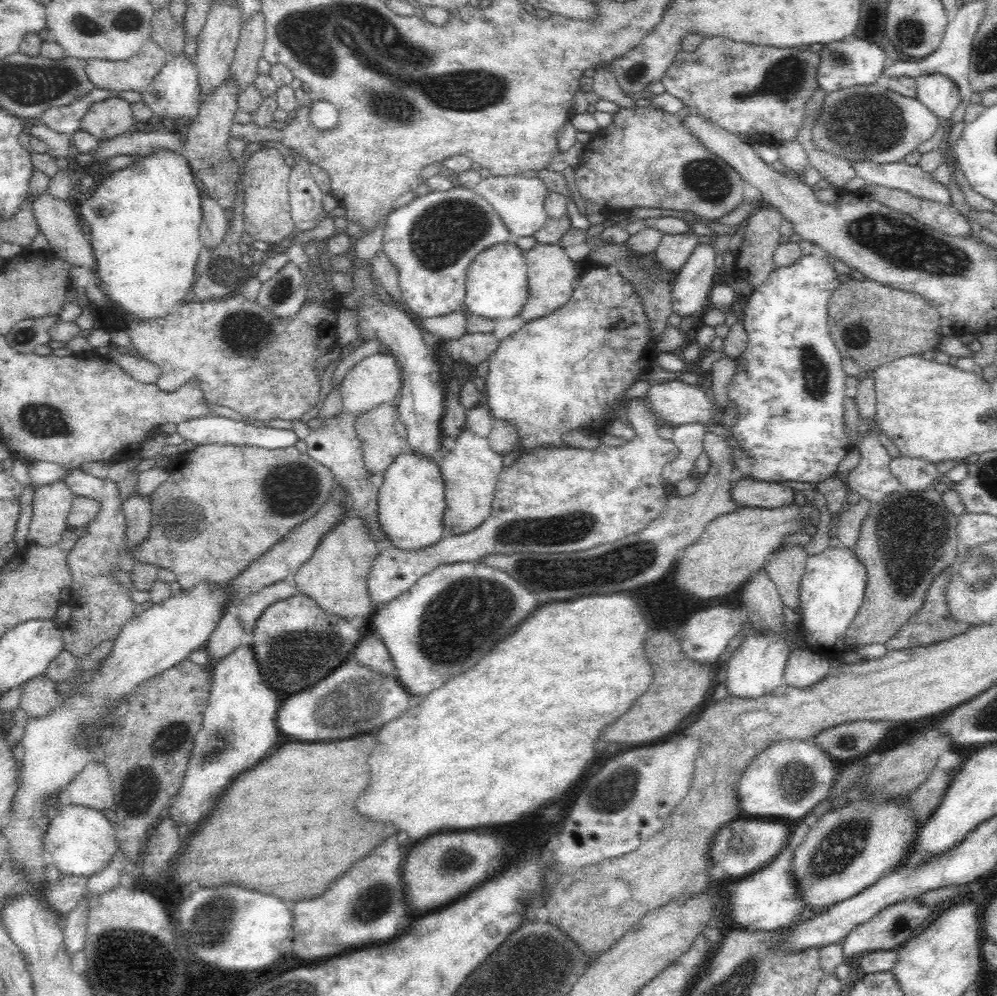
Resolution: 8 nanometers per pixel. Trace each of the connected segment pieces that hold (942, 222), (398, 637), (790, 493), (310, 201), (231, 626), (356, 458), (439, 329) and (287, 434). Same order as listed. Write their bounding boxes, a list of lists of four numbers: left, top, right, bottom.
[[862,184,970,236],[370,562,540,698],[730,476,794,508],[288,148,328,232],[204,612,250,664],[306,410,388,542],[422,310,468,340],[176,414,298,450]]

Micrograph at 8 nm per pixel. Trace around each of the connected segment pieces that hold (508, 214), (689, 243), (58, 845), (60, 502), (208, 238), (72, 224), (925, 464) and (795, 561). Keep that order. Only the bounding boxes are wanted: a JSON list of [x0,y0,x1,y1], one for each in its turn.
[[474,176,552,242],[654,232,704,274],[44,802,118,878],[30,480,74,548],[200,190,230,248],[26,190,96,272],[890,454,940,492],[764,546,808,614]]

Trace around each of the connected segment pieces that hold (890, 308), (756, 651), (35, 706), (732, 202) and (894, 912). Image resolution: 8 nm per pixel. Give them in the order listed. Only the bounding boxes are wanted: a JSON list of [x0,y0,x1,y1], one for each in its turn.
[[828,280,942,372],[724,630,796,700],[20,674,62,720],[576,108,746,220],[842,898,934,966]]

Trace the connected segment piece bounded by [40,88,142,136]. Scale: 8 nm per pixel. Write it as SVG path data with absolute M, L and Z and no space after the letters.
M94 88L90 94L86 96L80 96L76 98L76 102L68 104L68 106L60 106L60 108L50 108L48 112L44 112L40 118L42 122L48 126L48 128L54 128L54 132L60 132L64 136L72 136L76 132L82 130L82 118L86 116L88 108L94 104L94 102L102 102L110 96L120 96L128 102L140 102L142 100L142 94L138 92L110 92L110 90L100 90L100 88Z

